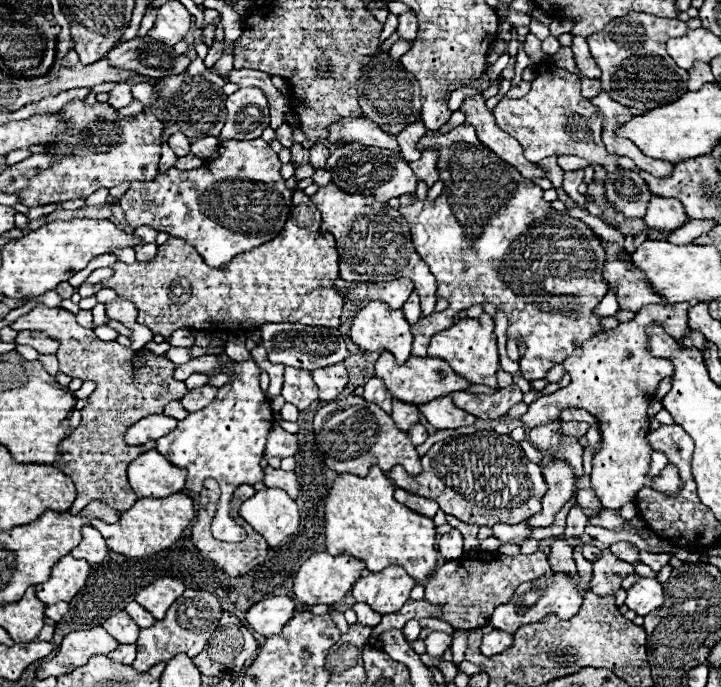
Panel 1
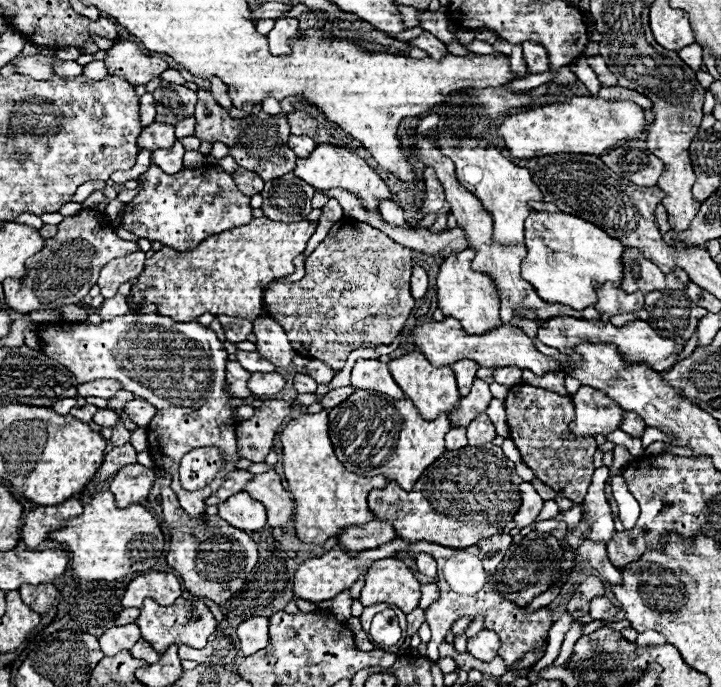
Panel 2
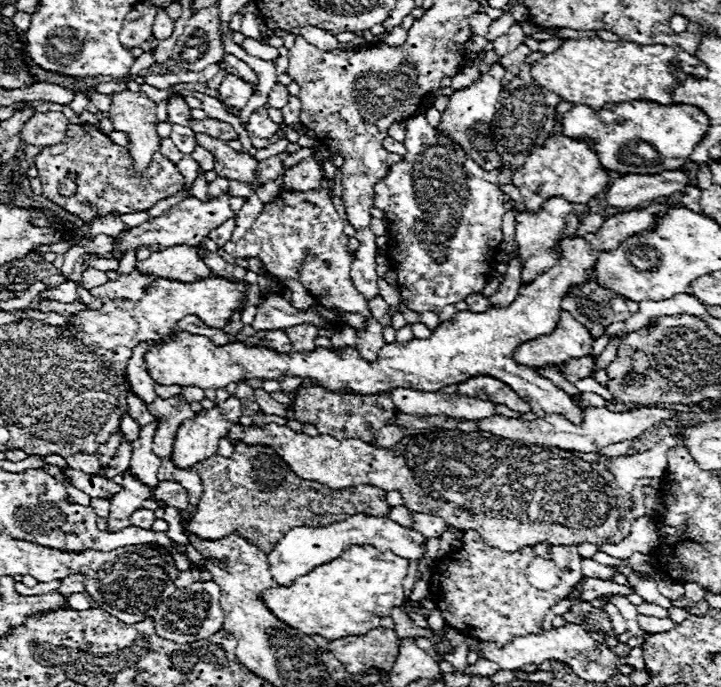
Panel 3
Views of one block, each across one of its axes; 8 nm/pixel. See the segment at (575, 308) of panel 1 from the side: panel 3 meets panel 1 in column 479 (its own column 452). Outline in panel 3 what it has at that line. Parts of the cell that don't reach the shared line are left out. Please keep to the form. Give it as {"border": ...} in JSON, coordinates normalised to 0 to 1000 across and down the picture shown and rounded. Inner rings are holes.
{"border":[[[585,166],[563,172],[563,204],[566,224],[541,242],[535,262],[521,268],[519,300],[535,309],[538,320],[538,384],[552,402],[552,422],[558,443],[574,454],[605,454],[616,445],[632,443],[657,425],[669,425],[685,390],[691,358],[699,349],[696,314],[713,300],[713,294],[696,282],[688,268],[710,268],[710,250],[671,250],[663,245],[646,221],[630,210],[607,186],[599,186]]]}

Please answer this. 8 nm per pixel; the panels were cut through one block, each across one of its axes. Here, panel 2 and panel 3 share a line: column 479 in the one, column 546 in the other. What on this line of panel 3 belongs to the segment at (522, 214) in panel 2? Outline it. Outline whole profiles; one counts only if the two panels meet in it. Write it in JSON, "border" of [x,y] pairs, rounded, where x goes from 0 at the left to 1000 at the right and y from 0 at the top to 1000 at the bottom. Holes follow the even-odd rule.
{"border":[[[771,195],[730,230],[727,242],[712,252],[710,265],[720,274],[727,300],[746,306],[766,285],[782,285],[793,297],[813,297],[846,268],[846,256],[843,247],[832,242],[827,221],[810,204]]]}

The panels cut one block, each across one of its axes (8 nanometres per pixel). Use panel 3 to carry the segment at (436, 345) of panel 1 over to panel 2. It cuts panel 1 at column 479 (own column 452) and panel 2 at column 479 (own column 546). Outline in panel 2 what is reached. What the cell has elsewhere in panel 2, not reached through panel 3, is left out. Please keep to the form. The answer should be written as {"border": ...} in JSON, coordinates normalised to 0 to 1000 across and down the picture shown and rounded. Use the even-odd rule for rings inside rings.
{"border":[[[646,361],[641,367],[624,370],[607,396],[607,448],[616,454],[616,460],[635,463],[641,477],[652,486],[666,486],[677,483],[680,477],[688,477],[693,469],[691,448],[693,448],[693,434],[685,408],[671,399],[671,396],[657,396],[652,390],[652,381],[657,378],[657,364]],[[660,550],[652,574],[644,576],[627,600],[621,600],[627,620],[646,623],[646,617],[652,617],[652,611],[657,611],[657,606],[666,606],[674,597],[680,582],[682,582],[682,574],[677,568],[677,559],[671,553]]]}

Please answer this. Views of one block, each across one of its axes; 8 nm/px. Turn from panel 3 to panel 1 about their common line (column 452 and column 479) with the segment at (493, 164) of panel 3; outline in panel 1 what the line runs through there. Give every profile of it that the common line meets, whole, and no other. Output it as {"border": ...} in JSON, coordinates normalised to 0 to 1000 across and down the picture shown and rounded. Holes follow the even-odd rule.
{"border":[[[669,137],[649,140],[641,151],[641,163],[646,169],[644,180],[652,180],[660,186],[660,195],[671,213],[677,213],[685,224],[691,224],[699,236],[713,242],[727,259],[757,259],[757,247],[746,239],[735,239],[727,224],[718,204],[713,204],[707,195],[696,192],[688,183],[688,175],[682,163],[674,157],[674,143]]]}

